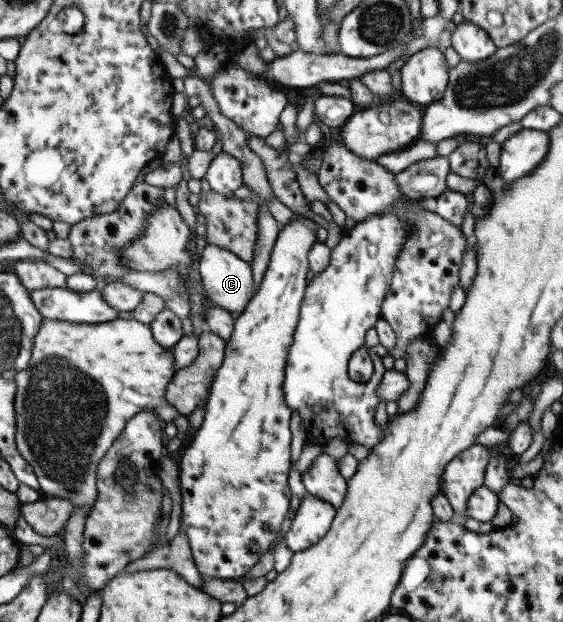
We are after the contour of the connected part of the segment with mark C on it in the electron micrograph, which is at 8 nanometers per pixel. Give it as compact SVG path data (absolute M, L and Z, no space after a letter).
M206 243L200 253L200 274L209 299L233 315L243 314L255 292L252 264L241 259L236 253L212 243Z

